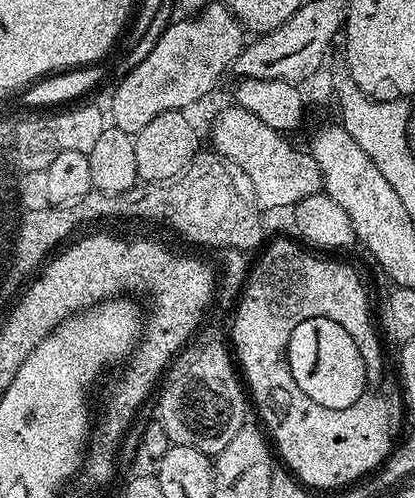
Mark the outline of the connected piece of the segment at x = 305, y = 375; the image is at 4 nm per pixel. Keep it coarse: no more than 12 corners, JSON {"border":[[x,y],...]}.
{"border":[[328,317],[301,322],[287,358],[318,405],[368,391],[356,343]]}

